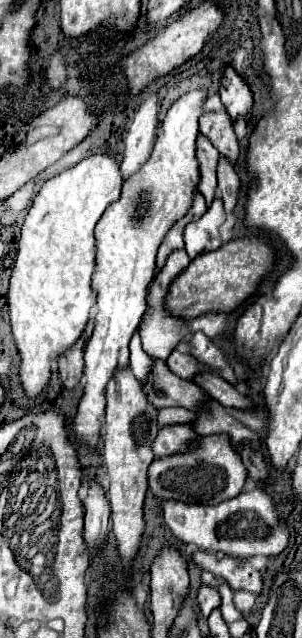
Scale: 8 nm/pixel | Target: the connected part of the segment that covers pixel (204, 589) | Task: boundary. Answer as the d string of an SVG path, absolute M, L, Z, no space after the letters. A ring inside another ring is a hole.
M201 586L199 588L199 608L201 608L201 614L207 618L209 616L209 612L213 610L213 608L217 608L219 604L221 604L221 598L219 598L219 592L215 590L215 588L211 588L211 586Z

